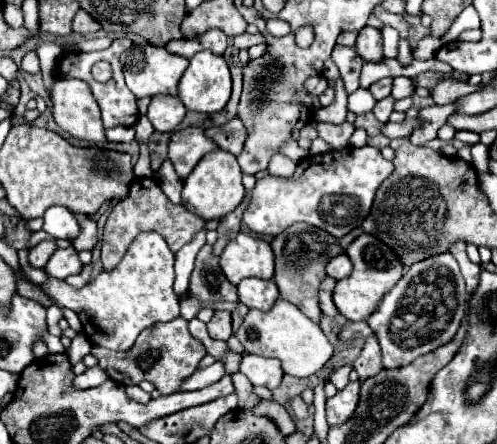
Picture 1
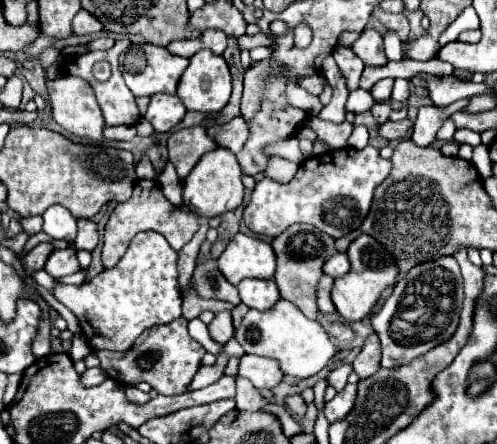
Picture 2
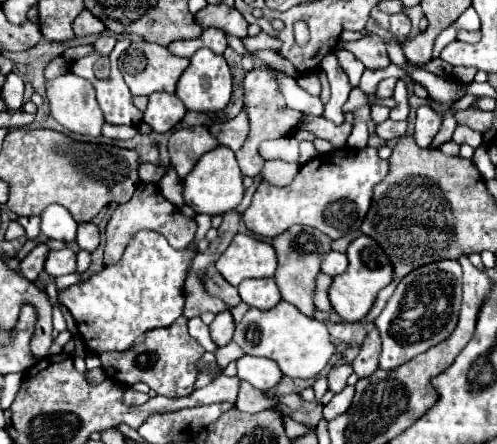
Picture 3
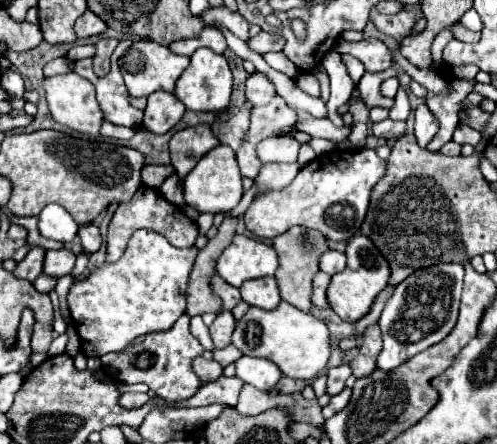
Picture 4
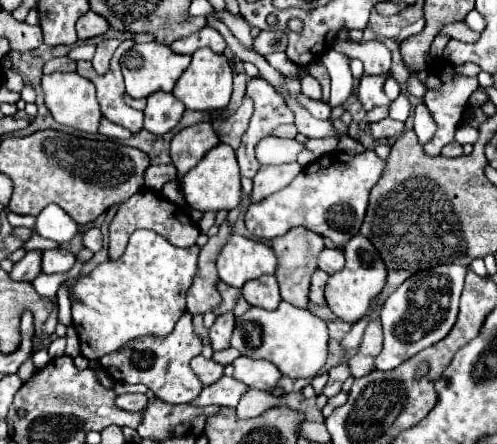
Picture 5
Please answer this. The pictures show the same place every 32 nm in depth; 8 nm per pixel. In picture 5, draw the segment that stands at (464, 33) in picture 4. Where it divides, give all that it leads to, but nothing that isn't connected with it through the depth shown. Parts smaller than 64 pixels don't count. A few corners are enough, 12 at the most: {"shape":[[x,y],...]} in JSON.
{"shape":[[464,22],[442,26],[442,32],[460,42],[476,42],[480,34]]}

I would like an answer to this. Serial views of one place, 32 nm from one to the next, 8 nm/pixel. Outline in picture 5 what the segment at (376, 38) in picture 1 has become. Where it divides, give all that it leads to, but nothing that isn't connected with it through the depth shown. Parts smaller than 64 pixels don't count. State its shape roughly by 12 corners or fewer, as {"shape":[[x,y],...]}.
{"shape":[[334,40],[334,50],[364,64],[364,74],[386,74],[390,50],[380,40]]}

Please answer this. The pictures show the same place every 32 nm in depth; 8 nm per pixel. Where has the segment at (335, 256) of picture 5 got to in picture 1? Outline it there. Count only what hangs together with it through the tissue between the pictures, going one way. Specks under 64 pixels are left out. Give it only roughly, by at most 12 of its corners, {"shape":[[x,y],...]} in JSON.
{"shape":[[346,254],[328,262],[326,272],[334,280],[342,280],[352,272]]}

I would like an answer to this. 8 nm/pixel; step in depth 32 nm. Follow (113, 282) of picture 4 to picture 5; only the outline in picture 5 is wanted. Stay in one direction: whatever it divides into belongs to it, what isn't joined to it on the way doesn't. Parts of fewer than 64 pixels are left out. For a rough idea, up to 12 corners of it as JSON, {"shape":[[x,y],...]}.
{"shape":[[136,230],[72,286],[82,356],[166,336],[198,246]]}

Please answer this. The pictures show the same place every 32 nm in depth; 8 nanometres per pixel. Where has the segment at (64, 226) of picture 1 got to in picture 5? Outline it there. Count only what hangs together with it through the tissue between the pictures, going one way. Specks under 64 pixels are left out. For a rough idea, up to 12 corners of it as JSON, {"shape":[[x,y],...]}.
{"shape":[[60,206],[38,214],[36,232],[66,244],[78,224]]}

